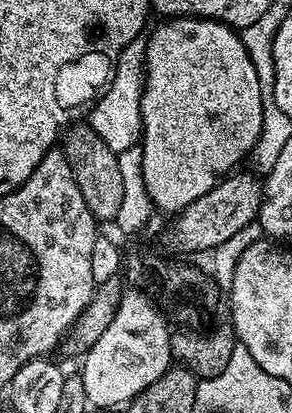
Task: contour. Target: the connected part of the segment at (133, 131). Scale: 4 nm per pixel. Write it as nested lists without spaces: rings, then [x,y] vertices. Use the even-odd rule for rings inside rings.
[[[140,36],[122,49],[121,56],[115,62],[111,85],[103,91],[89,110],[91,113],[87,118],[89,125],[94,128],[101,140],[109,145],[110,150],[118,154],[134,149],[142,137],[143,117],[140,102],[146,74],[147,43],[148,41]]]

